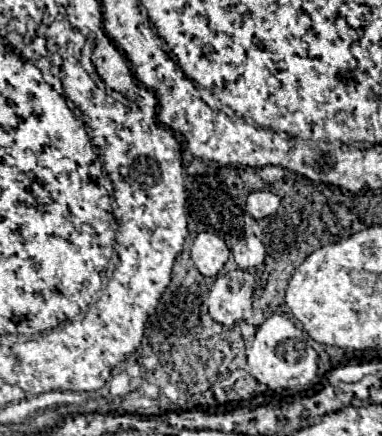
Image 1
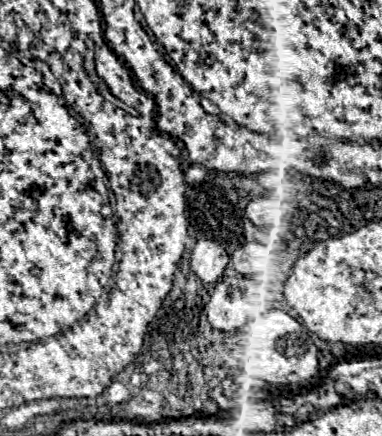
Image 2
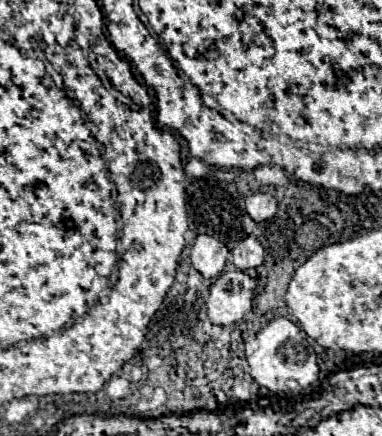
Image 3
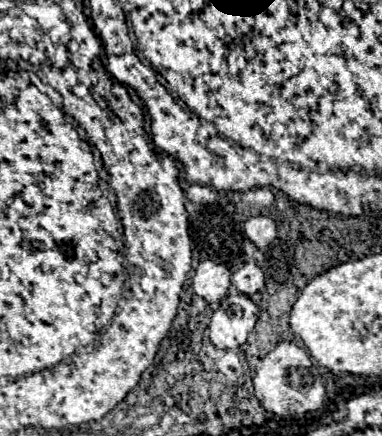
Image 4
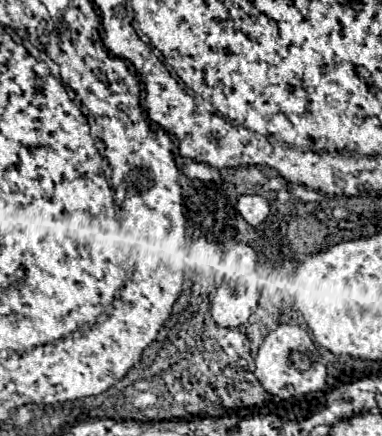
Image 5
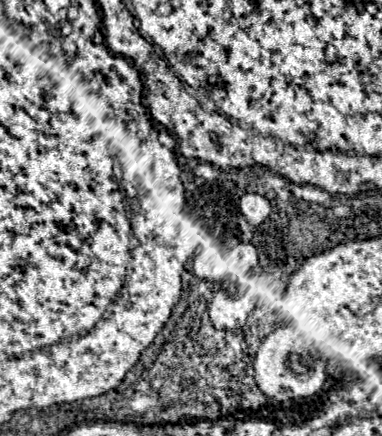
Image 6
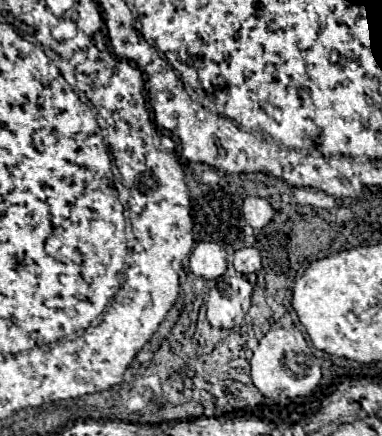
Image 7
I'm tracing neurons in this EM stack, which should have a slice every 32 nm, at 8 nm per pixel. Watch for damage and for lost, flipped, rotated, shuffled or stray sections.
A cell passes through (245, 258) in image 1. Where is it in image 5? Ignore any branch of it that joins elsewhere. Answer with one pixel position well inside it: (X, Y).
(241, 261)

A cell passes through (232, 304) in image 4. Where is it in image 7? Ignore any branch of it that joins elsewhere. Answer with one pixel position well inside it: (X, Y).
(231, 298)

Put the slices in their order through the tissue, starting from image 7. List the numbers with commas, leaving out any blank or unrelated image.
7, 6, 5, 4, 3, 2, 1

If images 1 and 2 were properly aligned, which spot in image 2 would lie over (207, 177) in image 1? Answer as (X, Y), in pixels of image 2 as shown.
(207, 183)

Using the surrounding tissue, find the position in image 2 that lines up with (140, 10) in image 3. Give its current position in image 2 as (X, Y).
(140, 16)

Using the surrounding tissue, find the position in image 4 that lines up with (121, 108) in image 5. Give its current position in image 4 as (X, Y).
(125, 134)

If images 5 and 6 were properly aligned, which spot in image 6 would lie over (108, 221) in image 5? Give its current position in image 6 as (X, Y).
(117, 222)

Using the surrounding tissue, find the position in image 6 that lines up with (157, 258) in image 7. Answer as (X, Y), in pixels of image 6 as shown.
(160, 261)

